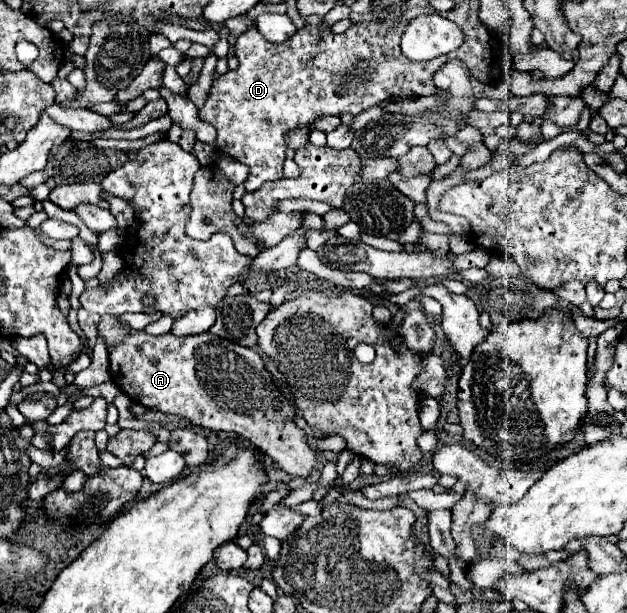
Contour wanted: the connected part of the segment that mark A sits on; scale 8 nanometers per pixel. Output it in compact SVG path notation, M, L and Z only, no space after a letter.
M130 330L122 344L108 346L108 354L112 382L134 402L150 410L182 416L214 432L244 436L286 474L310 476L316 452L306 444L304 430L292 424L292 402L278 392L254 350L210 332L196 336L152 336L146 330Z

